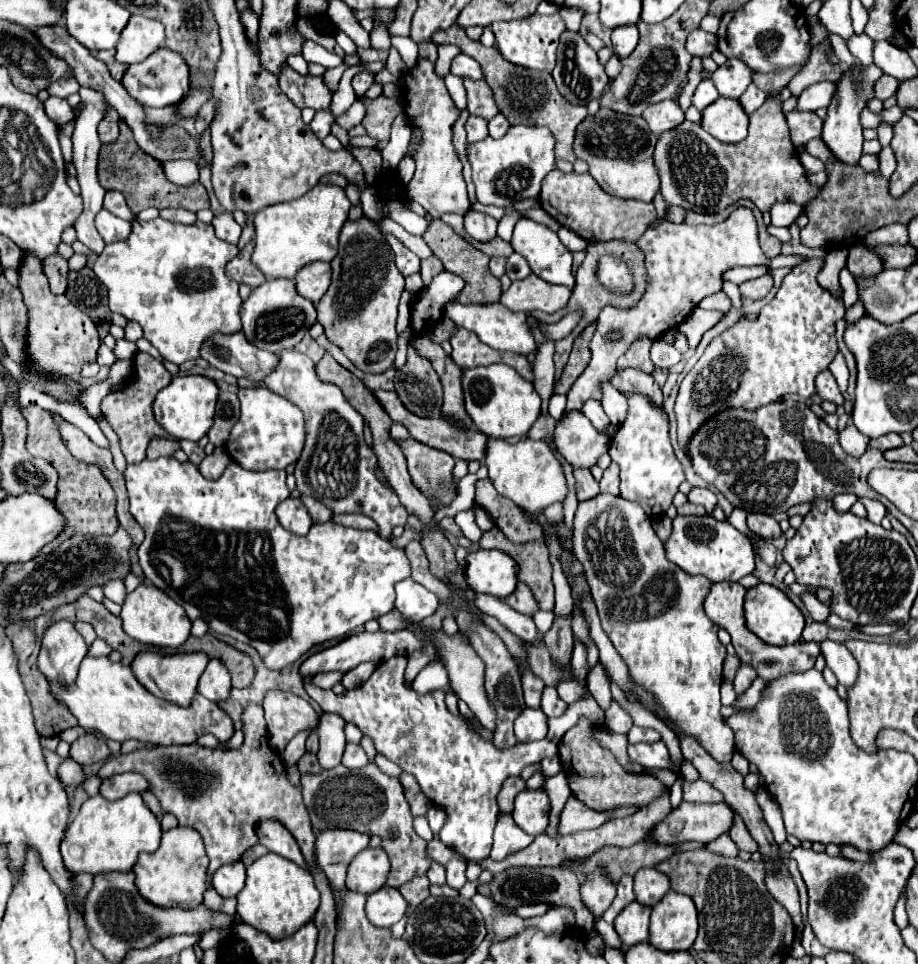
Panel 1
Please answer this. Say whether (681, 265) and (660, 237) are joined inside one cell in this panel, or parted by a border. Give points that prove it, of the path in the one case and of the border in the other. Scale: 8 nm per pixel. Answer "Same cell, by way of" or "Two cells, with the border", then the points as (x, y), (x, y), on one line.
Same cell, by way of (672, 252)

